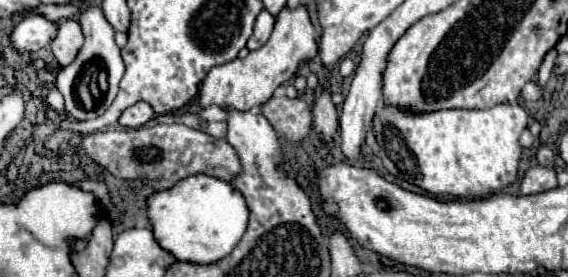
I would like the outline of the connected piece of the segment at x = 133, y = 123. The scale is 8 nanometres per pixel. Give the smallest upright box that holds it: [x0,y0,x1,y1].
[118,102,154,128]

